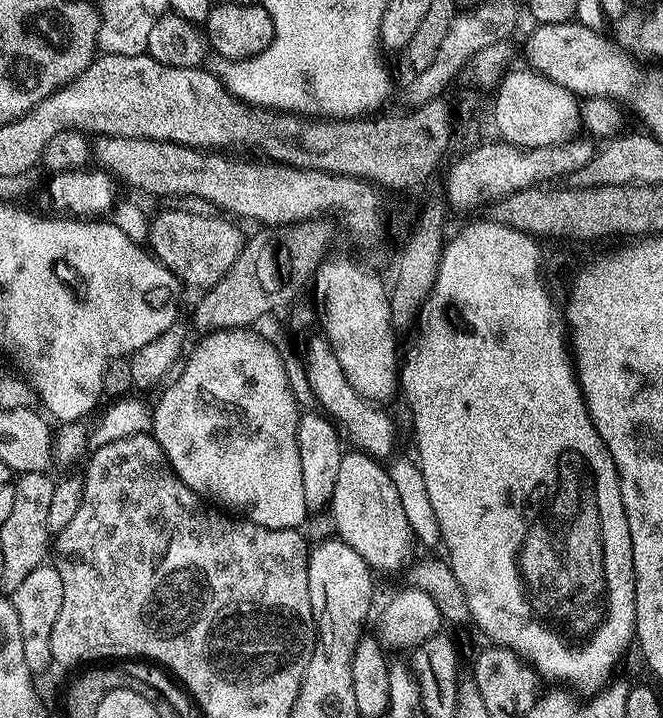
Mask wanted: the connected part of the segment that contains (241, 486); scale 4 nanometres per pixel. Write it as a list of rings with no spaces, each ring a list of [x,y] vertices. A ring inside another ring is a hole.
[[[217,328],[209,331],[196,344],[192,353],[187,353],[182,367],[179,369],[180,377],[165,390],[160,396],[160,401],[154,404],[152,411],[151,435],[156,437],[162,446],[170,466],[194,490],[199,496],[209,502],[215,502],[221,509],[231,510],[239,514],[243,519],[252,520],[258,526],[267,528],[295,528],[301,527],[300,523],[310,516],[306,506],[306,498],[302,494],[302,462],[298,458],[298,422],[302,415],[302,409],[296,403],[294,394],[290,390],[290,382],[286,378],[286,370],[278,350],[266,338],[262,338],[259,331],[247,328]]]

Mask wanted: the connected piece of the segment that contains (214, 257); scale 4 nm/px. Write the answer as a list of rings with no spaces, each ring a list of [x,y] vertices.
[[[178,208],[174,212],[153,215],[148,225],[146,244],[152,255],[171,270],[177,281],[184,283],[185,280],[190,287],[199,290],[214,287],[234,266],[240,251],[244,249],[246,236],[240,233],[241,225],[223,215],[215,215],[203,216],[200,212],[183,212]]]

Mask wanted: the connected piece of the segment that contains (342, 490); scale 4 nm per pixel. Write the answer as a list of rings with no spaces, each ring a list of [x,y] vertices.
[[[364,450],[353,451],[345,451],[338,479],[334,481],[330,513],[336,523],[335,535],[350,546],[350,550],[362,554],[369,568],[396,568],[414,545],[412,527],[410,522],[406,522],[406,514],[402,510],[402,498],[398,498],[392,472],[384,469],[375,455]]]

